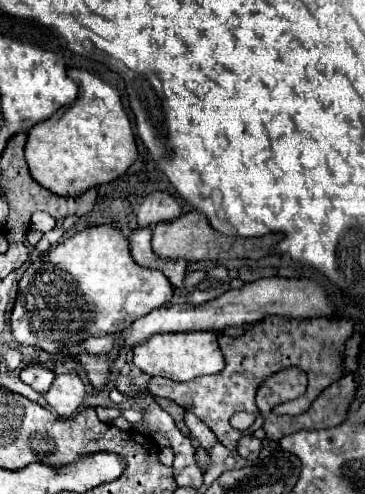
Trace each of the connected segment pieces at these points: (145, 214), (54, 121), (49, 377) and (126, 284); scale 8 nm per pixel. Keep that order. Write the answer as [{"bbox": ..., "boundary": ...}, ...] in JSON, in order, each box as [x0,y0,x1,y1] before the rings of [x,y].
[{"bbox":[138,191,182,227],"boundary":[[[152,191],[138,209],[140,227],[152,227],[162,221],[172,221],[182,213],[180,203],[166,191]]]},{"bbox":[26,69,138,197],"boundary":[[[70,69],[68,77],[78,85],[76,101],[48,121],[28,131],[26,161],[32,177],[52,193],[72,197],[96,185],[120,177],[138,157],[130,119],[122,107],[120,93],[106,81],[82,69]]]},{"bbox":[20,365,54,393],"boundary":[[[28,365],[20,371],[20,379],[38,393],[46,393],[54,381],[54,371],[48,365]]]},{"bbox":[10,225,174,351],"boundary":[[[110,225],[88,227],[74,237],[66,239],[62,245],[52,247],[40,255],[18,281],[18,297],[10,315],[10,331],[16,343],[24,347],[36,347],[50,351],[72,347],[84,341],[84,337],[104,337],[108,333],[122,333],[136,321],[136,317],[148,315],[152,309],[160,309],[172,299],[174,287],[156,269],[144,269],[132,261],[128,253],[128,239],[120,229]]]}]

